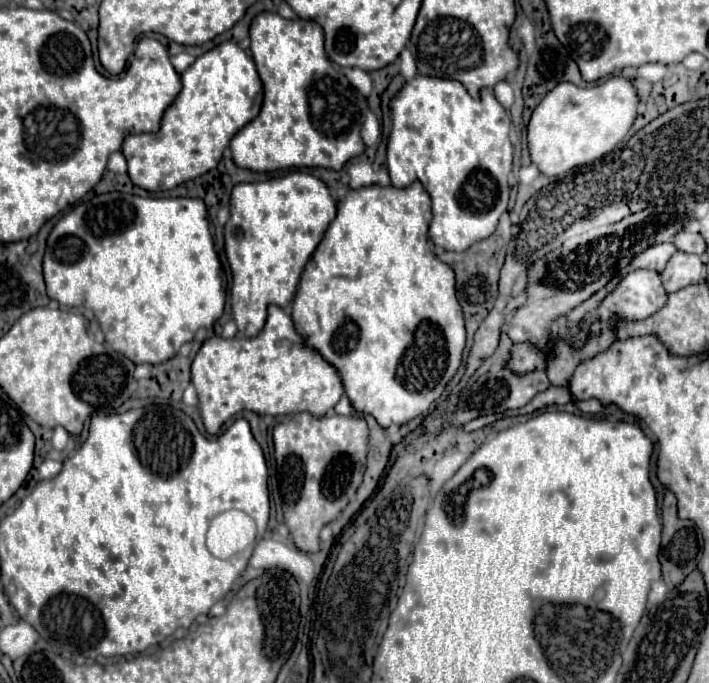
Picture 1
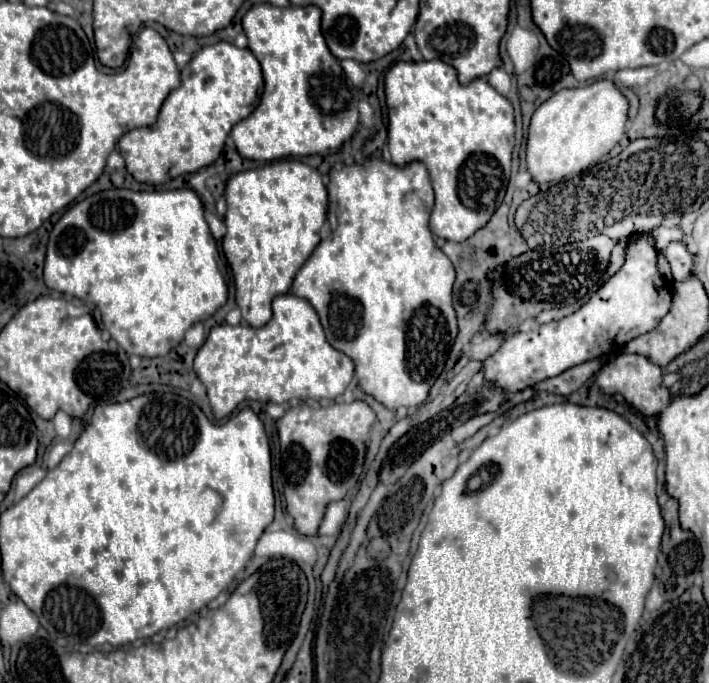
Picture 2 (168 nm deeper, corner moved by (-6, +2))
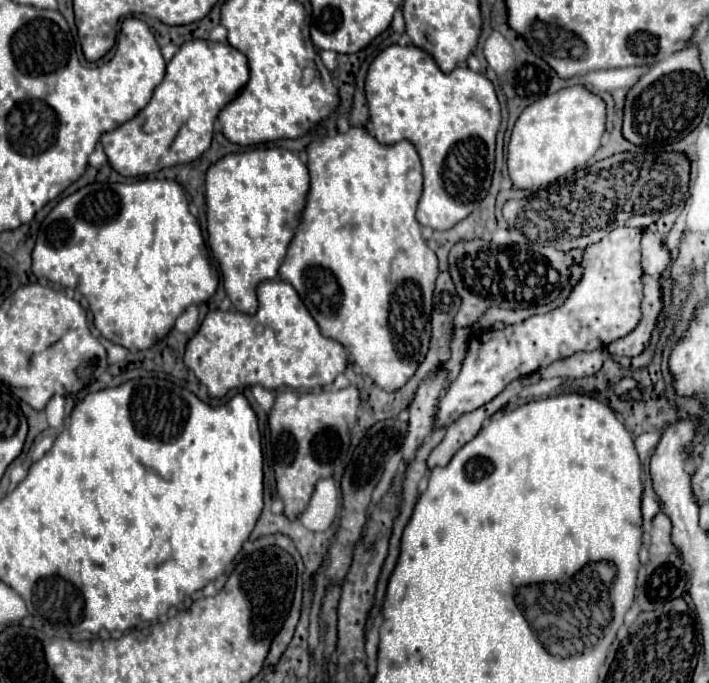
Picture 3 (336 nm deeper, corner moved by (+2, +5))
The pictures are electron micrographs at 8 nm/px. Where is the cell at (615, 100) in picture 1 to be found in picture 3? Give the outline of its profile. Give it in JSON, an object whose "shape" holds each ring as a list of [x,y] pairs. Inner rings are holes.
{"shape":[[[583,85],[561,89],[559,93],[543,97],[535,101],[535,105],[529,105],[515,121],[509,141],[507,169],[513,185],[517,189],[535,192],[576,172],[579,165],[587,163],[599,149],[601,137],[605,133],[605,123],[605,101]]]}

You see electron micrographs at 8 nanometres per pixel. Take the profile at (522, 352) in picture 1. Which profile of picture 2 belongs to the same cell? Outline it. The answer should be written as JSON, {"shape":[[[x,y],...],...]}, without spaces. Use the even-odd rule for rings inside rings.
{"shape":[[[635,236],[627,244],[623,266],[579,310],[561,320],[541,324],[535,330],[505,336],[501,348],[483,360],[483,376],[507,394],[519,392],[525,386],[535,386],[567,368],[603,358],[611,350],[625,346],[629,340],[653,330],[669,308],[671,292],[657,270],[657,250],[645,236]]]}

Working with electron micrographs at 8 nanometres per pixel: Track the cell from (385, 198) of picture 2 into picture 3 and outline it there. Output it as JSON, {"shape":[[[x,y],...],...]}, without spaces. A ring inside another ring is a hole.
{"shape":[[[353,127],[347,133],[339,133],[335,137],[327,137],[321,143],[311,143],[307,147],[309,155],[309,173],[311,173],[311,189],[307,195],[307,205],[301,215],[301,225],[297,227],[297,233],[289,245],[287,257],[279,269],[279,279],[287,281],[289,285],[295,287],[299,297],[303,299],[305,307],[309,309],[311,317],[317,321],[321,333],[329,339],[339,341],[351,355],[353,363],[361,369],[361,373],[373,383],[389,393],[401,389],[417,371],[421,361],[425,359],[429,351],[429,341],[431,341],[431,311],[433,311],[433,291],[435,291],[435,279],[439,275],[439,263],[437,255],[429,249],[425,239],[421,237],[421,227],[415,219],[417,203],[423,193],[423,175],[421,175],[421,161],[415,151],[415,147],[409,141],[399,141],[395,145],[381,145],[375,137],[367,133],[367,129]]]}

